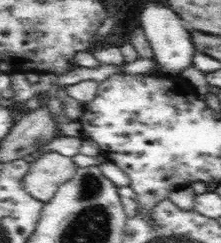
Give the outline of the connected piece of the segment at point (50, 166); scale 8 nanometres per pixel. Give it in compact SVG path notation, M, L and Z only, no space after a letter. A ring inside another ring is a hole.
M57 152L42 153L29 163L29 171L23 179L24 187L30 195L45 203L61 184L74 177L76 169L72 158Z

